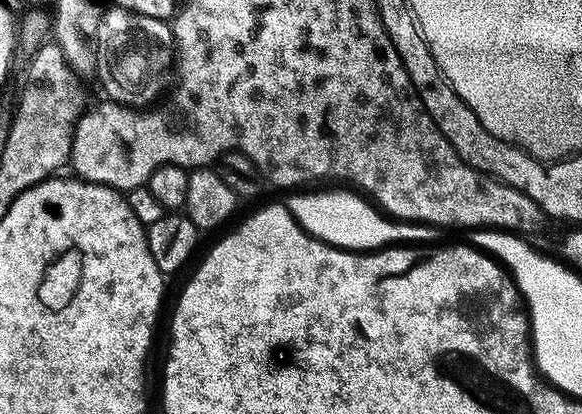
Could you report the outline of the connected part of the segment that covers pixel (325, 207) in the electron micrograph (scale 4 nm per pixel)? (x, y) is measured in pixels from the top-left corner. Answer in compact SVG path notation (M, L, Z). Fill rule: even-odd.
M351 192L294 193L287 205L294 218L313 237L347 251L379 251L392 244L430 244L443 235L438 225L392 220L368 199Z

